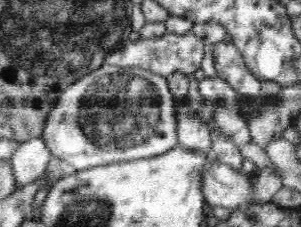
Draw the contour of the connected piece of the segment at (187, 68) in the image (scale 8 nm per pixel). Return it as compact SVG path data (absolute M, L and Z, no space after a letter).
M165 31L163 36L159 38L143 38L139 36L139 40L127 40L121 45L119 50L109 52L109 56L105 56L105 62L110 66L119 66L124 71L127 69L141 68L149 72L155 72L164 77L164 80L176 72L183 73L186 77L191 77L201 68L201 63L205 53L205 46L195 33L183 34L178 36L175 33Z

